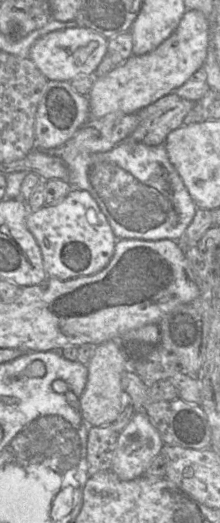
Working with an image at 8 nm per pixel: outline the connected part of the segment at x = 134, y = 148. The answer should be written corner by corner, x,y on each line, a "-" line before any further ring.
127,137
113,149
102,153
81,153
68,145
41,150
60,157
66,163
69,171
67,181
73,189
90,193
117,239
178,241
198,209
169,161
164,143
149,146

